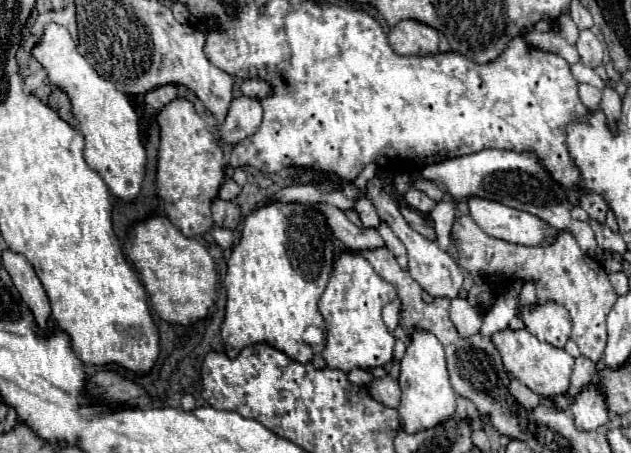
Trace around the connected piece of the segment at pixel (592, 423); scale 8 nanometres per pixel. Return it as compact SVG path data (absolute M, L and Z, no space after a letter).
M586 387L578 399L570 405L570 413L574 417L574 423L580 431L594 431L608 423L608 411L606 411L606 399L596 387Z

